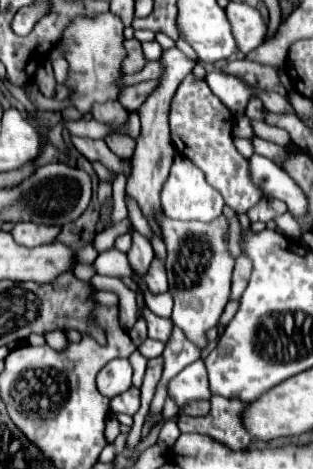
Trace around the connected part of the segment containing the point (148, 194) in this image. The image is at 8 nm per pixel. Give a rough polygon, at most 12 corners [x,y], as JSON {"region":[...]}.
{"region":[[177,47],[161,59],[161,83],[139,109],[141,135],[127,193],[145,217],[177,155],[169,107],[195,65]]}

